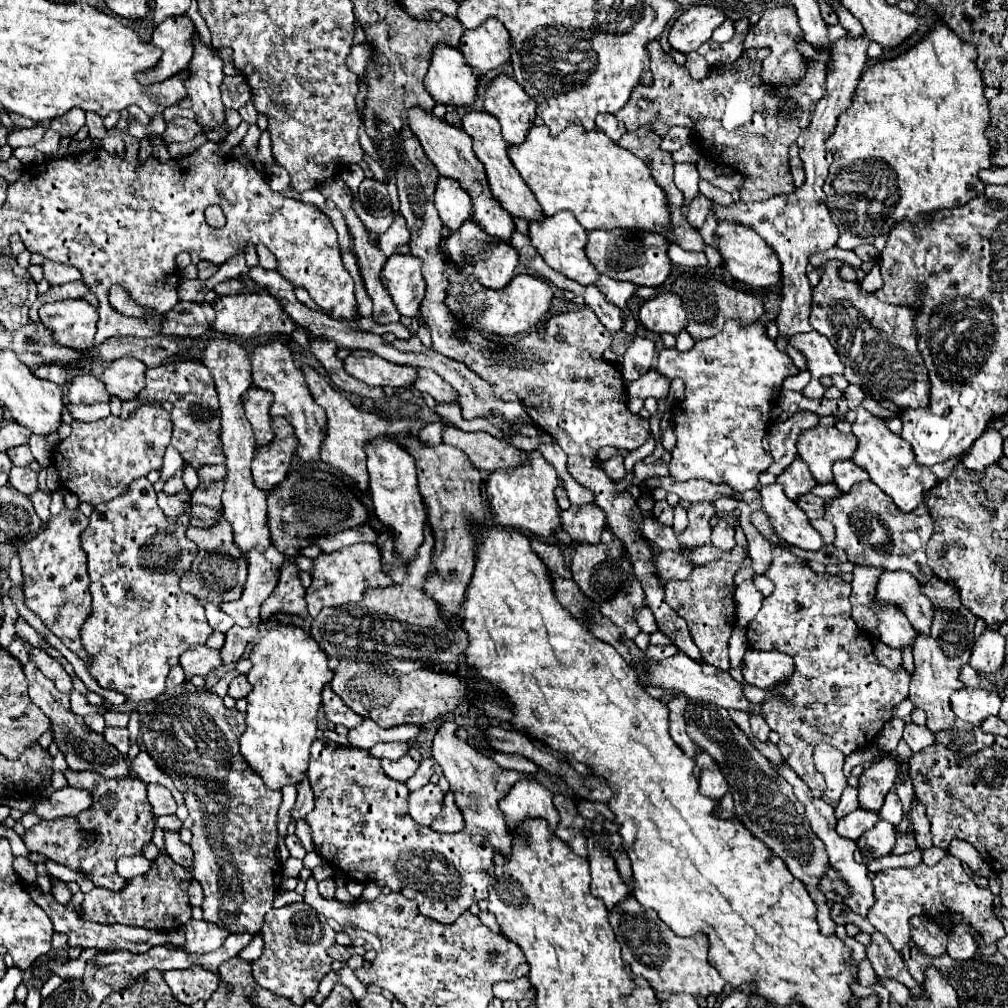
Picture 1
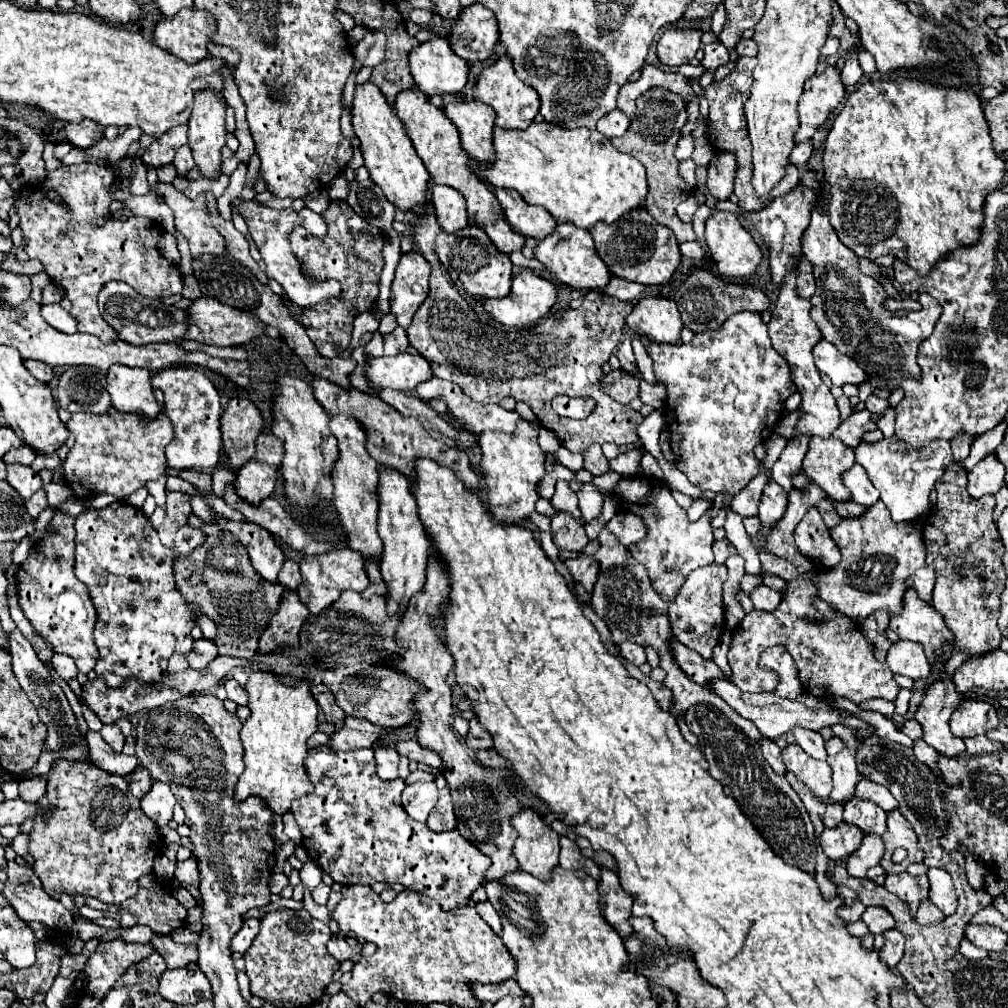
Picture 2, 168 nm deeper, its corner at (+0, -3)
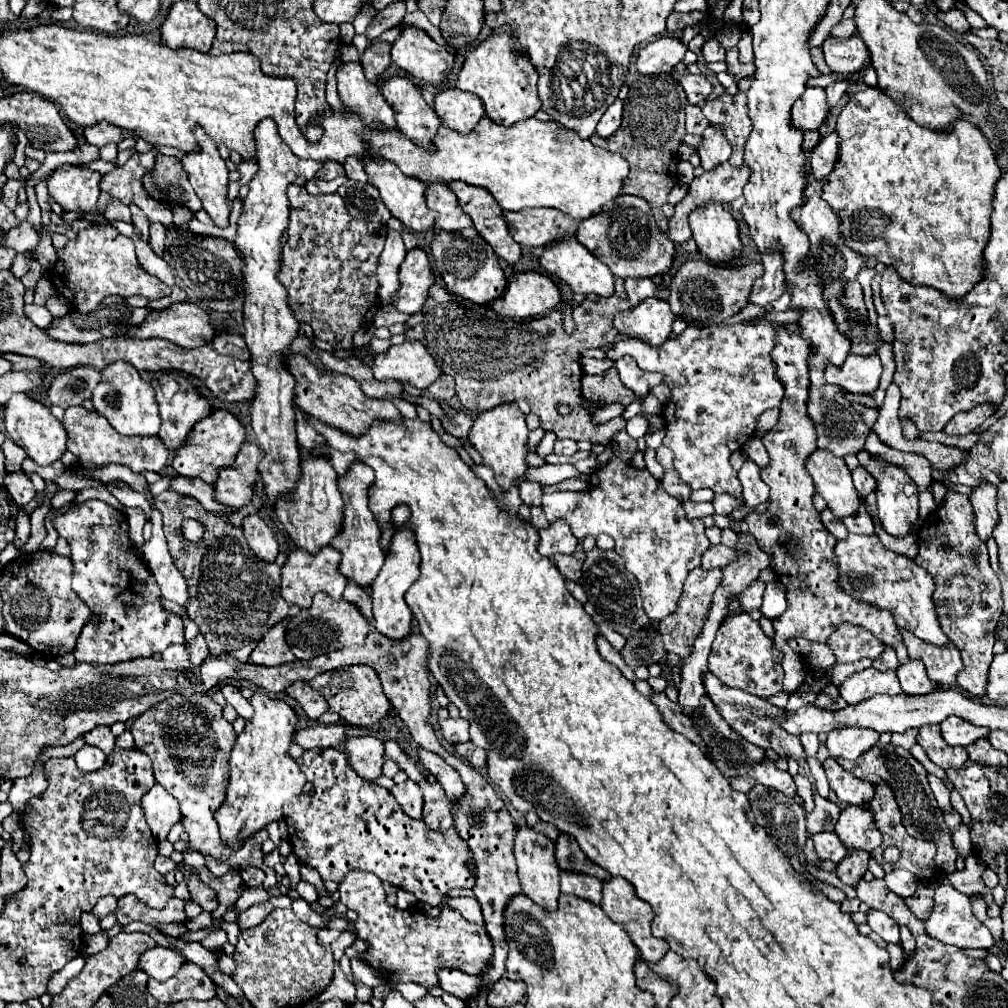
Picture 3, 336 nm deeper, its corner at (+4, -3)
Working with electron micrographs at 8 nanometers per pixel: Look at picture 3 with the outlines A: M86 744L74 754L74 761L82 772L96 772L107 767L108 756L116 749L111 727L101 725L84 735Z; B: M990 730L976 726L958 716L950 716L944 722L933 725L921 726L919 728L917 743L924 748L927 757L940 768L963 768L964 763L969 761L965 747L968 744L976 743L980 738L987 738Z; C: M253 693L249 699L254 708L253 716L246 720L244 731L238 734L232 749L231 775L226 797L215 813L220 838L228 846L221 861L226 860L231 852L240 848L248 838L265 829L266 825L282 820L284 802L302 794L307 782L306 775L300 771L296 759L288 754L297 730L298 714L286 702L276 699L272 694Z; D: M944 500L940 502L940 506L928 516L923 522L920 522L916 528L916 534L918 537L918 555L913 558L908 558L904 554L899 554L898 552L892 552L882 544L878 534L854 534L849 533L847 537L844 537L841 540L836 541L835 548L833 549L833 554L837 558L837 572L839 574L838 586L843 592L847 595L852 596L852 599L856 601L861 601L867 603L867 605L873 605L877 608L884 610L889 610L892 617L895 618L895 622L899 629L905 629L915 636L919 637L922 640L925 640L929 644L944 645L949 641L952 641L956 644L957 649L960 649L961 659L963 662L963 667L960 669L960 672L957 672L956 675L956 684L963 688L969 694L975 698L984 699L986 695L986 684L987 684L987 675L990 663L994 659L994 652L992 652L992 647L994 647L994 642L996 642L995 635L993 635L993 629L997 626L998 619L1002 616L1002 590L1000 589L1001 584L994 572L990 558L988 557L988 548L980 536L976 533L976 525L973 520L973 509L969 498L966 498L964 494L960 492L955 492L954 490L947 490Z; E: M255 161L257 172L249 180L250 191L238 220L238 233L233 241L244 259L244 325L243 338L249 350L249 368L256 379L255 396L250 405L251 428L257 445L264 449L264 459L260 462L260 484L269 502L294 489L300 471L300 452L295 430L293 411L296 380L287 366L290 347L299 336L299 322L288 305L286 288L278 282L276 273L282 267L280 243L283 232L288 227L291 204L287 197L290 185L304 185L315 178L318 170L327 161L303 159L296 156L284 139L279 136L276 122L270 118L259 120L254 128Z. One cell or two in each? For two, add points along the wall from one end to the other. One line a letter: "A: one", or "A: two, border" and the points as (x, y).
A: two, border (86, 744), (95, 745), (108, 755)
B: two, border (940, 723), (941, 736), (951, 745), (962, 745), (964, 747)
C: one
D: two, border (914, 559), (933, 579), (932, 603), (941, 631), (949, 640)
E: one

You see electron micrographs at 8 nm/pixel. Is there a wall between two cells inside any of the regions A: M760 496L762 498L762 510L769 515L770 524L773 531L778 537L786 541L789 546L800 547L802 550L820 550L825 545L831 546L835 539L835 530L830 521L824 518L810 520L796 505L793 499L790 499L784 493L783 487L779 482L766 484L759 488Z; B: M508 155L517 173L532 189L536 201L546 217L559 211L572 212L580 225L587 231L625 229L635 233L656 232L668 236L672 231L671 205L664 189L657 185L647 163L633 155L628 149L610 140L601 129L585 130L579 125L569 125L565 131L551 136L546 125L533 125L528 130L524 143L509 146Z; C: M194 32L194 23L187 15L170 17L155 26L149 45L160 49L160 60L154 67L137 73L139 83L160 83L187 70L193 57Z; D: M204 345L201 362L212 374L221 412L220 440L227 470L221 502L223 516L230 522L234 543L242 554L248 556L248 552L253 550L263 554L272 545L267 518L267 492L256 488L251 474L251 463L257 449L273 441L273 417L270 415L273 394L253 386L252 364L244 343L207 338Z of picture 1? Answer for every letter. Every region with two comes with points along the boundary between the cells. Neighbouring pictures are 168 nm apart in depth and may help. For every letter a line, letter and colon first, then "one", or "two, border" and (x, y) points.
A: two, border (810, 520), (809, 522), (818, 531), (820, 538), (825, 544)
B: one
C: one
D: two, border (252, 386), (241, 395), (241, 402), (244, 416), (252, 429), (253, 437), (258, 447)

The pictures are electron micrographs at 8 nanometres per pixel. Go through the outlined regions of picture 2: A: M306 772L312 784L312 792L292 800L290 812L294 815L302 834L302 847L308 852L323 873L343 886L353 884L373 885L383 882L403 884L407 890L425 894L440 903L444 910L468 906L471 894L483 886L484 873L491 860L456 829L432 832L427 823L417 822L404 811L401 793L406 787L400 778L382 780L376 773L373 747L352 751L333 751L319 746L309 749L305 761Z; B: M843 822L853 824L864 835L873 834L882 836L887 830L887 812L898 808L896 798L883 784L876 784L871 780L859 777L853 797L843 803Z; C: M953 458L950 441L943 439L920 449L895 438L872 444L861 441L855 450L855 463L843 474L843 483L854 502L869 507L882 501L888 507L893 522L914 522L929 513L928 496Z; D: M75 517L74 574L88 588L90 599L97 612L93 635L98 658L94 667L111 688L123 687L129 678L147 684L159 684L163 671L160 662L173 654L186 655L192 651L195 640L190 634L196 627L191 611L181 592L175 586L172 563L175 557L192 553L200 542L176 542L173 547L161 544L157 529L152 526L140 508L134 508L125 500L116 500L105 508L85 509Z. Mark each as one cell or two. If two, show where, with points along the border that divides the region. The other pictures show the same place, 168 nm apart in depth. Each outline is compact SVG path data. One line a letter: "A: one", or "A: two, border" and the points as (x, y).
A: one
B: two, border (853, 797), (872, 801), (886, 812)
C: two, border (855, 463), (859, 463), (867, 473), (868, 478), (876, 488), (879, 500)
D: one

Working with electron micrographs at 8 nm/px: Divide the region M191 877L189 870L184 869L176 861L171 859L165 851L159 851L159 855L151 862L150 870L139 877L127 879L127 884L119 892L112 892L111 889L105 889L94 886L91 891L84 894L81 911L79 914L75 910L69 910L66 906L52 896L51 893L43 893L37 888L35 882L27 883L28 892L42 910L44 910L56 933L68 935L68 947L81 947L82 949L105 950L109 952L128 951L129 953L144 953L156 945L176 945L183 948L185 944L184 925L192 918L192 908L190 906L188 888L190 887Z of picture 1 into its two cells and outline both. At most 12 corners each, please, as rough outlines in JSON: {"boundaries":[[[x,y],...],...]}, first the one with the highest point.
{"boundaries":[[[165,851],[119,892],[94,886],[79,918],[161,931],[193,919],[189,870]],[[25,884],[68,947],[144,953],[183,948],[182,929],[95,923]]]}

